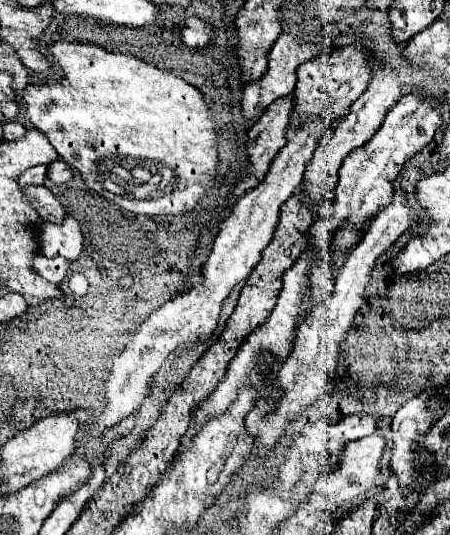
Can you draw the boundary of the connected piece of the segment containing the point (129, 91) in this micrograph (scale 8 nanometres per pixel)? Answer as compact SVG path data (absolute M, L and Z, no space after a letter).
M58 40L48 52L58 60L62 78L28 84L22 90L20 104L24 106L26 120L48 136L58 156L80 172L90 190L104 188L106 196L118 196L116 200L124 210L156 216L192 210L214 184L218 164L216 128L212 122L206 122L212 110L206 106L202 92L166 70L162 72L138 58L114 54L94 44Z

